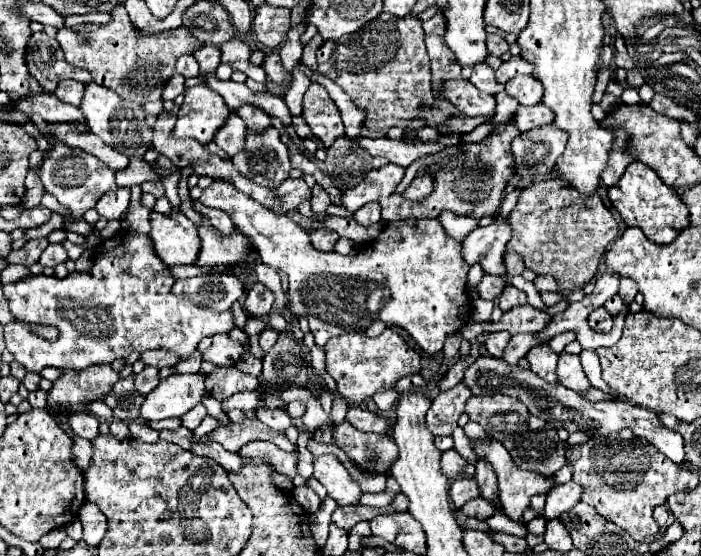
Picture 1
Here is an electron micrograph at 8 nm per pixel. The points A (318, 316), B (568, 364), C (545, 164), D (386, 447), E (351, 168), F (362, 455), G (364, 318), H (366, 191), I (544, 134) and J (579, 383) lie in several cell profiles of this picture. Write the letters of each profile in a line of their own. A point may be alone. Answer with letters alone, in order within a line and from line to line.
A G
B J
C I
D F
E
H

